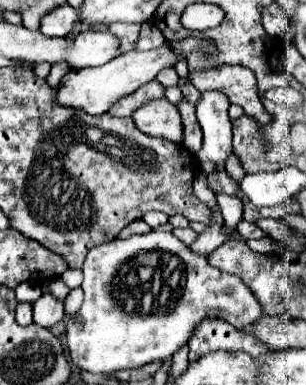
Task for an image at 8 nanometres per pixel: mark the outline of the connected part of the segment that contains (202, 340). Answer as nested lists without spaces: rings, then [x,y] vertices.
[[[207,317],[207,321],[195,325],[195,333],[191,333],[189,341],[189,351],[189,359],[199,359],[211,351],[247,351],[251,357],[263,357],[271,349],[255,341],[255,337],[239,333],[233,325],[227,325],[227,321]]]

